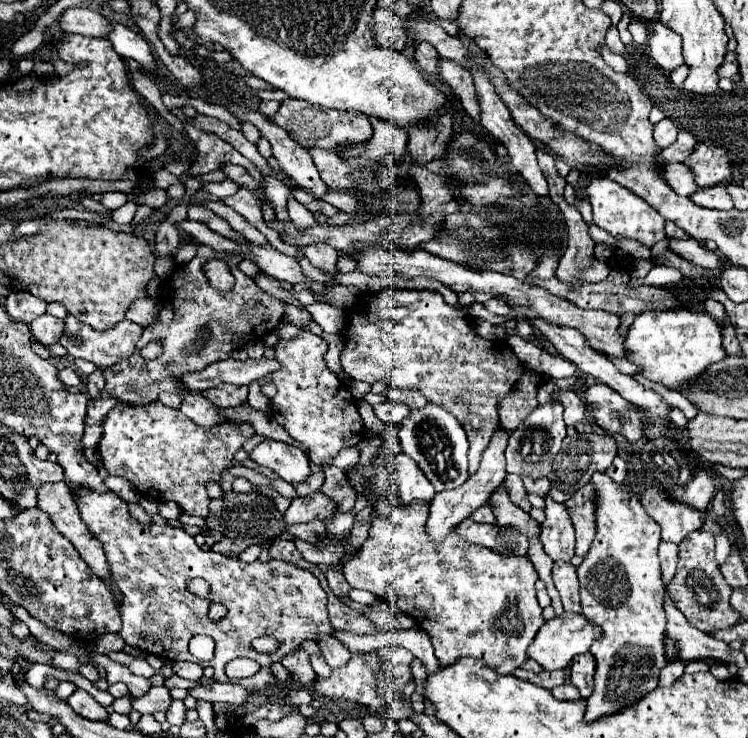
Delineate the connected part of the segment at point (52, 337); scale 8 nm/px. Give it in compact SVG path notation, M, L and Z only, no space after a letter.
M43 314L43 316L39 316L35 322L31 322L29 328L31 328L31 334L33 334L43 346L51 346L51 344L59 342L59 338L63 336L65 322L53 318L51 314Z

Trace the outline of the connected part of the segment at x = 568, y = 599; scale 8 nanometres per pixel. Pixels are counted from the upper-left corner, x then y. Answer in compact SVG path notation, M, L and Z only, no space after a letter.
M555 562L553 570L553 584L557 588L557 592L561 594L563 600L563 608L565 612L573 612L573 614L581 614L581 606L579 606L579 580L577 580L577 572L575 566L569 562Z

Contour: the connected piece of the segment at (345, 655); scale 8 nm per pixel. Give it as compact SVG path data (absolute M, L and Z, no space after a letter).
M327 636L323 638L323 642L319 642L321 646L321 654L325 658L325 662L331 668L341 668L347 664L347 660L351 658L351 652L347 646L343 646L335 636Z

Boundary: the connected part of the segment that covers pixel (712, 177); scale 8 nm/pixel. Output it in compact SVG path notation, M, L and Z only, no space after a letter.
M699 144L685 164L695 172L695 184L699 188L709 188L721 184L731 176L731 162L727 152L717 146Z

